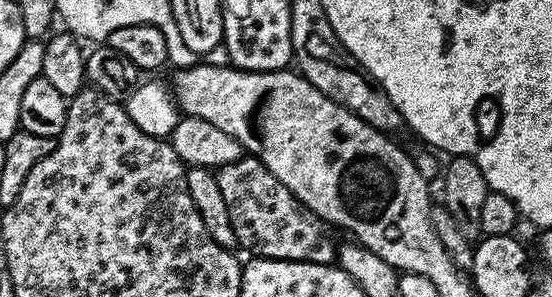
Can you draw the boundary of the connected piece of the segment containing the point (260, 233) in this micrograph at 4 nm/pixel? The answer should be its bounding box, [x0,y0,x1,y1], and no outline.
[216,157,338,264]

